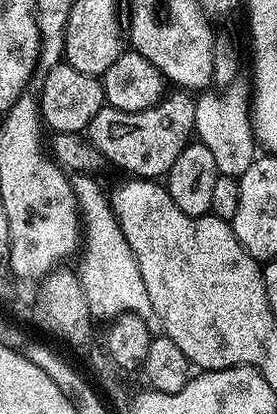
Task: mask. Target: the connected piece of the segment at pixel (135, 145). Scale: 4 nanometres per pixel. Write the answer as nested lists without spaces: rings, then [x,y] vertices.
[[[172,92],[146,111],[118,111],[105,107],[94,115],[86,133],[109,166],[117,165],[136,179],[160,179],[174,167],[174,159],[178,159],[193,140],[196,102],[187,92]]]

